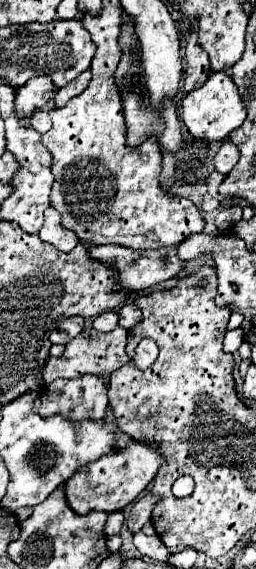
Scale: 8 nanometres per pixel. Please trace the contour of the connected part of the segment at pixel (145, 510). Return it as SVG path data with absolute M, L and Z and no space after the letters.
M145 494L145 496L141 496L141 498L133 504L131 514L129 514L129 518L127 518L127 528L129 528L131 534L139 532L139 530L143 528L143 524L151 520L151 512L153 512L153 508L155 508L157 502L159 502L159 498L157 498L155 494Z

